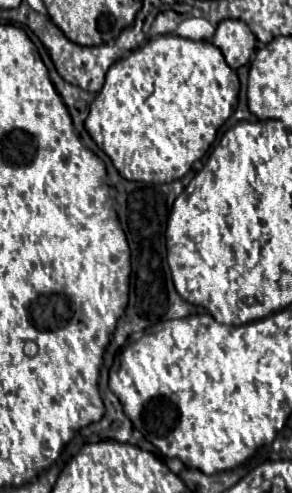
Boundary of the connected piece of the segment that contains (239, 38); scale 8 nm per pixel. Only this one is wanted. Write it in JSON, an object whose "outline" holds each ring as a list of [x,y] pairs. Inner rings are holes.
{"outline":[[[236,19],[220,21],[212,43],[222,51],[228,67],[232,69],[246,65],[256,49],[256,37],[252,35],[244,21]]]}

